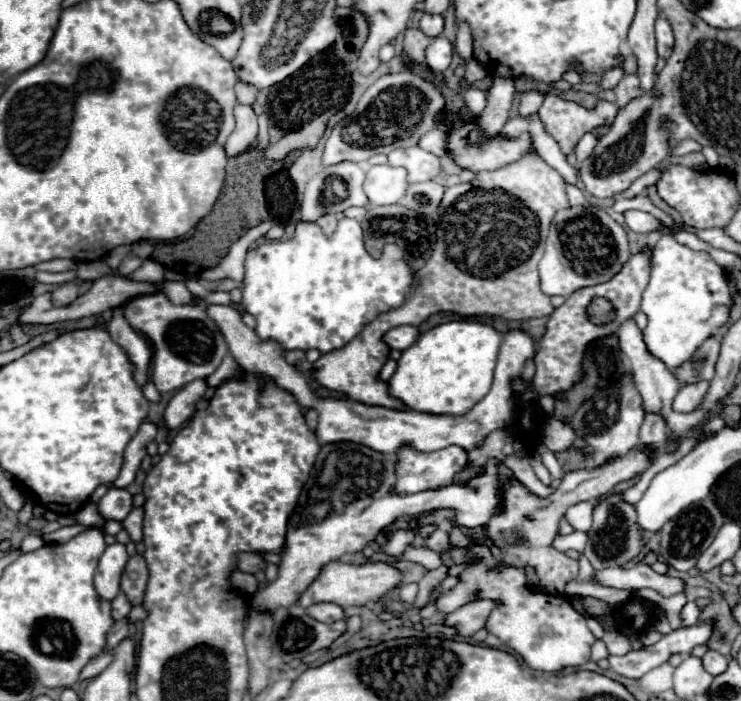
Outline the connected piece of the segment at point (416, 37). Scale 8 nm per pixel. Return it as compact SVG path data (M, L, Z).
M408 28L406 30L406 38L404 38L404 52L418 64L426 64L424 62L424 50L426 50L426 40L430 40L428 36L424 36L424 32L420 28Z

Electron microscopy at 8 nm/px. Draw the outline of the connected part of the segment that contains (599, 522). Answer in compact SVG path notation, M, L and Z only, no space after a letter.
M612 494L602 498L594 506L594 522L588 530L588 542L584 548L584 556L590 560L594 570L614 568L618 564L626 564L640 556L644 550L644 532L640 532L640 524L636 524L636 506L626 502L622 494Z

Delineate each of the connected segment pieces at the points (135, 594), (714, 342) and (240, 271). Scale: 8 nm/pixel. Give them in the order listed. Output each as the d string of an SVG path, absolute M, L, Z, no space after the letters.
M140 554L132 556L124 568L122 574L122 592L126 594L128 602L132 606L138 606L144 598L144 588L146 588L146 580L148 580L148 568L146 562Z
M710 336L708 340L704 340L704 344L700 344L700 348L692 354L690 360L686 360L680 368L674 370L676 380L680 380L680 384L696 384L696 380L710 382L714 376L718 354L720 354L720 338Z
M262 222L260 226L250 228L238 242L234 242L234 244L230 246L230 252L220 260L218 266L208 268L208 270L202 272L202 278L206 278L206 280L232 278L232 280L242 282L242 280L244 280L244 258L246 258L246 252L248 252L248 248L250 248L250 244L252 244L254 240L258 240L268 228L270 228L268 222Z

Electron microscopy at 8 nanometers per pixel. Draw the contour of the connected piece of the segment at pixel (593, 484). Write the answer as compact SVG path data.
M630 450L626 456L622 458L614 458L610 460L606 466L600 468L586 468L586 470L576 470L576 472L568 472L562 480L562 484L556 488L556 492L548 498L538 498L536 494L532 494L524 484L520 482L508 482L506 478L500 476L502 488L504 488L504 508L498 516L494 516L488 526L486 532L488 536L502 548L502 556L500 560L510 564L510 566L534 566L536 572L554 572L556 580L550 580L552 586L546 586L548 590L560 590L560 584L566 584L568 580L576 580L578 576L578 562L573 558L568 558L562 552L556 552L550 542L558 532L558 522L562 520L564 512L582 500L592 500L596 496L604 496L608 494L616 484L630 480L634 474L642 474L646 468L650 466L648 454L644 450Z

